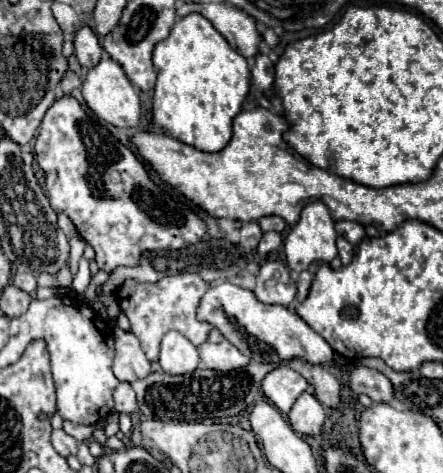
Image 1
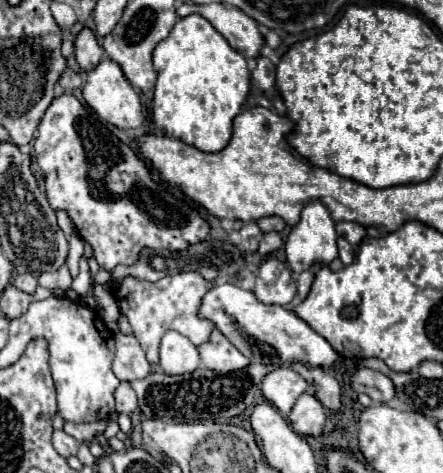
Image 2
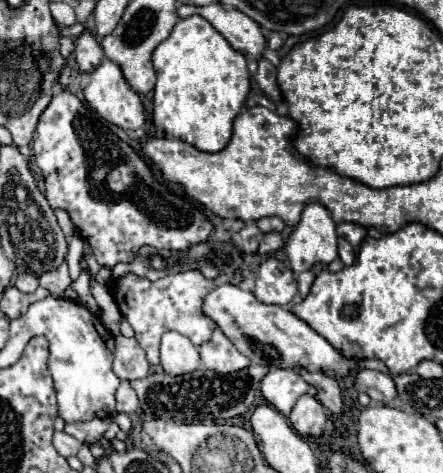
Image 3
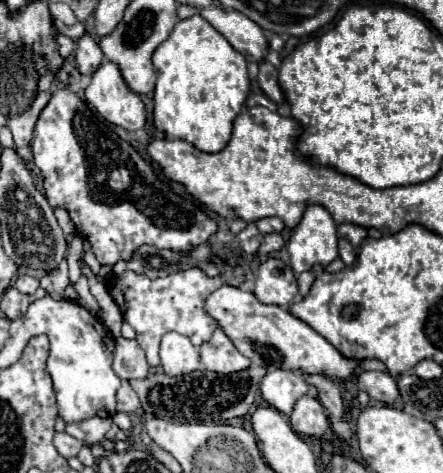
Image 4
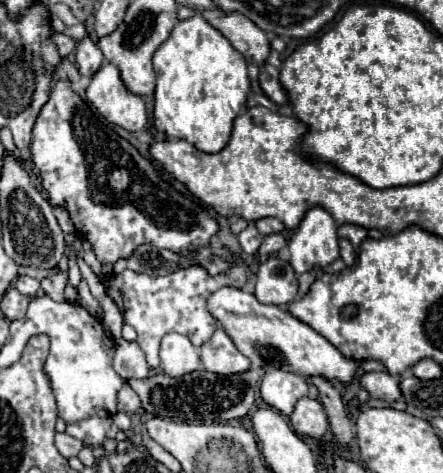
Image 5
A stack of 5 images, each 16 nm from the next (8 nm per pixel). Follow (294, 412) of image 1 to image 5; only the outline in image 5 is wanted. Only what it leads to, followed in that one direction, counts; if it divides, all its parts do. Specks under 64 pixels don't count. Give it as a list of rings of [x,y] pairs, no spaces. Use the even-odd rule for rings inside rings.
[[[308,396],[298,400],[298,404],[290,416],[290,424],[300,436],[310,436],[316,440],[322,438],[328,430],[324,406],[318,400],[312,400]]]

